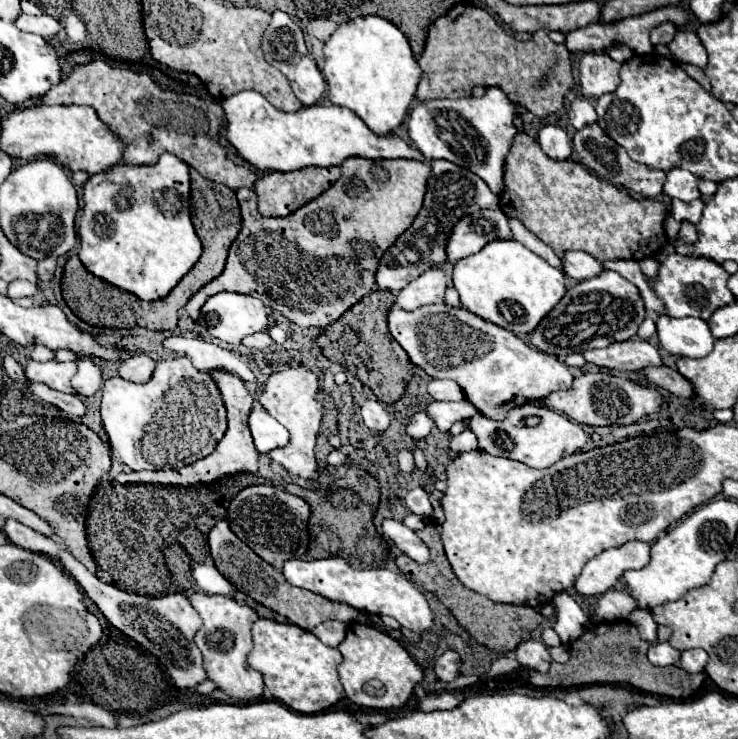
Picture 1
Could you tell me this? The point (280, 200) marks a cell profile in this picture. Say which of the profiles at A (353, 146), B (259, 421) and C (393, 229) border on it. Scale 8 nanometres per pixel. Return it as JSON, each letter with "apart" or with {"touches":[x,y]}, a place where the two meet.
{"A":{"touches":[300,169]},"B":"apart","C":{"touches":[299,206]}}

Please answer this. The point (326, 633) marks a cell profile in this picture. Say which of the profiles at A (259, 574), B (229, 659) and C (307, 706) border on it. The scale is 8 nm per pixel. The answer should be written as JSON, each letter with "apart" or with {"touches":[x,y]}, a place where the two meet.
{"A":{"touches":[330,620]},"B":"apart","C":{"touches":[322,641]}}

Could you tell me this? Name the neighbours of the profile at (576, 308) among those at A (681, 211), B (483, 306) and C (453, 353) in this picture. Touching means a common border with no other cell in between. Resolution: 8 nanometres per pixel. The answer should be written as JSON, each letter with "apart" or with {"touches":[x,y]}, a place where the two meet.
{"A":"apart","B":{"touches":[547,313]},"C":{"touches":[543,351]}}

